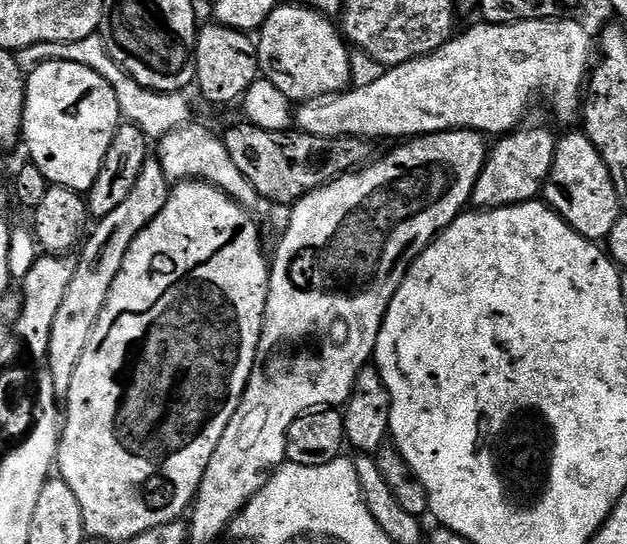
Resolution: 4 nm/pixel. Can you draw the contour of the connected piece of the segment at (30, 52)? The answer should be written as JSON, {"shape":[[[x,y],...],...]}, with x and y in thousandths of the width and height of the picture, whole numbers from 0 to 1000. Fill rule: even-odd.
{"shape":[[[150,63],[105,81],[57,81],[32,90],[26,97],[27,119],[35,132],[45,136],[61,125],[70,110],[93,110],[94,114],[120,114],[126,121],[139,121],[152,129],[183,165],[183,180],[190,188],[195,215],[204,226],[214,228],[239,259],[255,259],[257,252],[273,246],[273,239],[289,235],[303,226],[301,184],[293,167],[242,169],[239,162],[222,158],[215,143],[209,143],[171,99],[159,64]]]}

